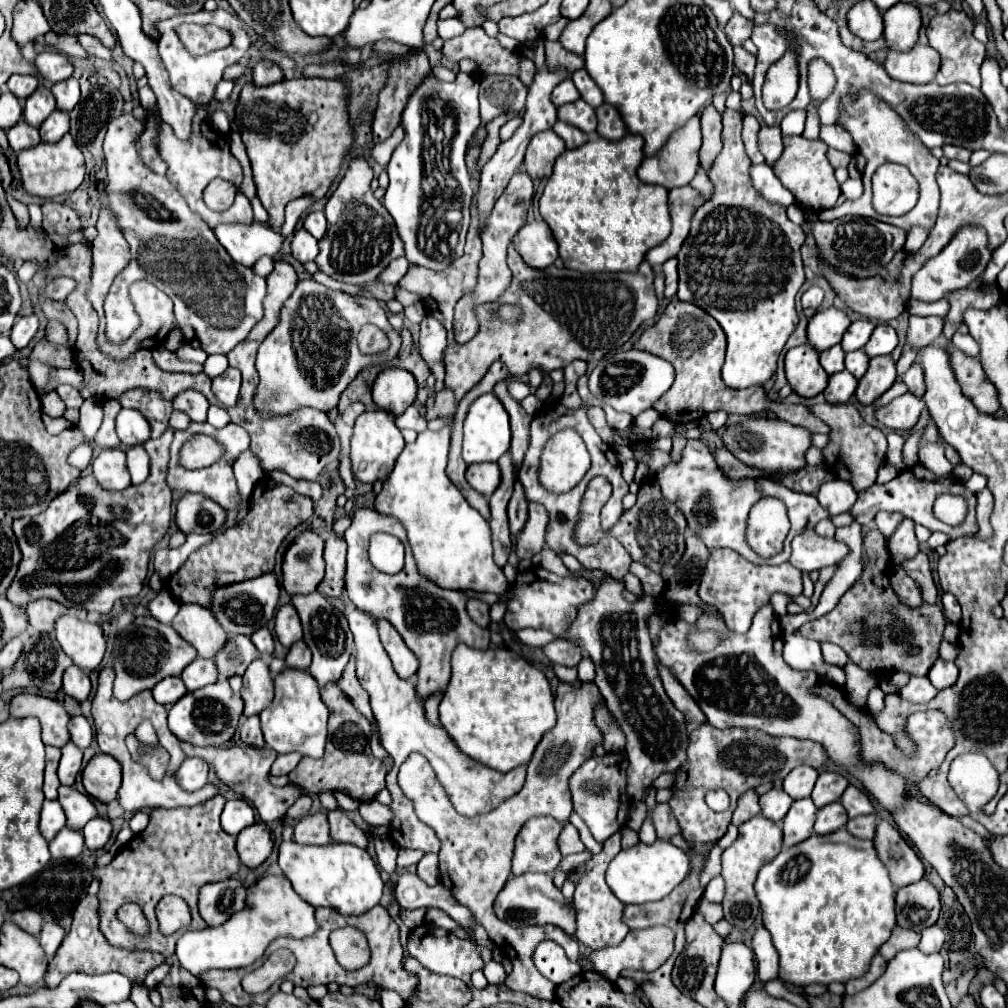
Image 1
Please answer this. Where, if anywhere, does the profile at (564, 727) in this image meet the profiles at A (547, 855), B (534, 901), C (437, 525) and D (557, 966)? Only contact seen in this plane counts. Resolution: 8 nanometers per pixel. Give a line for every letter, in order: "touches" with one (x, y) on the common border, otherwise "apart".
A: touches (522, 826)
B: touches (523, 925)
C: apart
D: touches (539, 970)

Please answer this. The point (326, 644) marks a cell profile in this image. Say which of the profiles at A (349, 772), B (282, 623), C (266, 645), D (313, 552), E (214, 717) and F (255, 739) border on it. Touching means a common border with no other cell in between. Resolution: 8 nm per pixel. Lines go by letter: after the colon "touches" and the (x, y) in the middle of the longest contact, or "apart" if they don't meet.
A: touches (328, 683)
B: touches (299, 619)
C: apart
D: touches (304, 594)
E: apart
F: apart

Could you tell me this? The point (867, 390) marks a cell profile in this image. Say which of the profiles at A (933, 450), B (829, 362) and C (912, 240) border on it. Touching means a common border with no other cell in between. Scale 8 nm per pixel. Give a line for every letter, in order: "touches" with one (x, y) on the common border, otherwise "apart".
A: apart
B: apart
C: apart

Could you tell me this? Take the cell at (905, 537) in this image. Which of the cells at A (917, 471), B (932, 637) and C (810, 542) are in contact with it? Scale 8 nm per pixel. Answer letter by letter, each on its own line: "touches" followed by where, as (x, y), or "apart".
A: touches (910, 519)
B: touches (890, 555)
C: apart

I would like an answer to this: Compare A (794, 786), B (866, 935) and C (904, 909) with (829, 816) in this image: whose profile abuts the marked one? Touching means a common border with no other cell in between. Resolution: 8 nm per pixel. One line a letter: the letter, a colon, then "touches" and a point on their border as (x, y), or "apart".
A: apart
B: touches (829, 833)
C: apart

